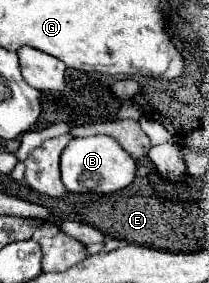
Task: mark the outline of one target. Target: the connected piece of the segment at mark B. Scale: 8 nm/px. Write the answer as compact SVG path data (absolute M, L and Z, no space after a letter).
M83 137L71 139L61 153L61 181L71 193L115 193L125 189L135 179L135 161L113 137Z

